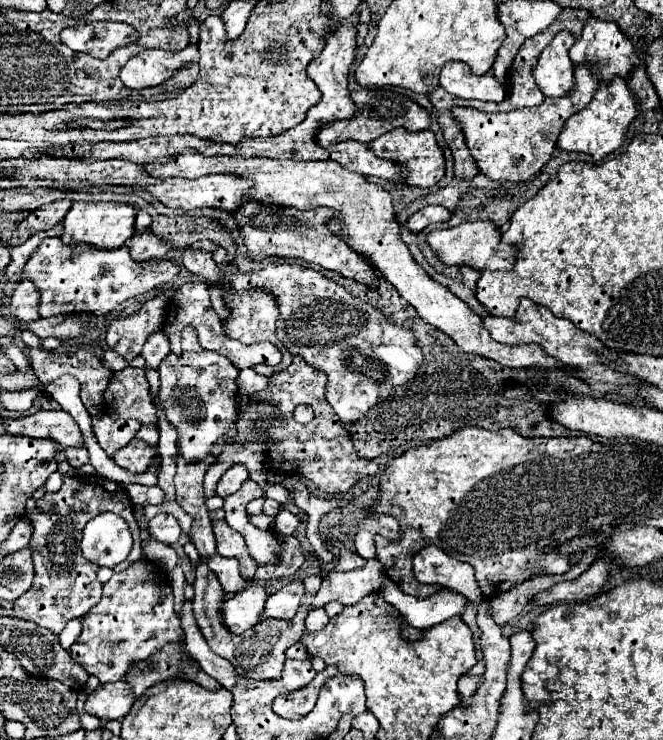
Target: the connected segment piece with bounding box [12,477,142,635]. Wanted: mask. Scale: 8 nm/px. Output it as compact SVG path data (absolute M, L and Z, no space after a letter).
M64 477L62 489L58 493L46 493L42 499L36 501L36 509L32 513L26 513L32 527L34 535L30 541L32 549L32 559L34 559L34 585L14 601L14 617L34 621L40 627L46 627L54 631L56 635L62 633L64 625L70 619L86 615L102 597L102 585L96 579L98 565L88 561L80 547L78 539L82 537L82 527L86 525L88 519L102 511L112 511L120 515L132 533L134 547L126 561L120 567L126 569L130 563L138 561L142 557L142 545L138 539L138 523L134 517L134 505L128 497L128 493L114 481L102 479L102 477Z

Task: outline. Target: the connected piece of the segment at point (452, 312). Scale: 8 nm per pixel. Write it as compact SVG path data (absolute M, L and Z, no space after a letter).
M184 151L180 155L174 155L166 163L148 163L146 171L150 175L184 175L188 179L198 179L200 175L210 173L236 173L246 175L254 179L254 195L250 195L252 201L260 203L272 203L278 207L296 207L306 209L306 205L328 205L336 209L338 215L332 217L328 227L336 233L340 233L356 251L370 257L370 261L384 273L384 277L398 289L398 293L418 311L418 315L444 331L454 343L474 355L482 355L486 359L492 359L504 367L512 369L544 369L544 371L564 371L560 369L558 361L536 343L528 345L504 345L492 339L490 331L482 327L480 317L454 293L450 293L442 283L434 281L410 255L406 243L400 237L400 225L396 221L394 209L392 209L392 197L386 189L382 189L378 183L368 181L362 173L354 173L344 169L340 163L334 161L294 161L294 159L268 159L268 157L238 157L238 155L214 155L204 157L198 151Z

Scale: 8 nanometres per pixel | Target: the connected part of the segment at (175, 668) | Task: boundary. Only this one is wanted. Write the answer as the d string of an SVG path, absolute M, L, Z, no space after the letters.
M166 643L162 649L152 653L150 659L136 661L128 671L130 673L126 673L124 681L132 687L136 697L140 697L148 687L162 679L178 677L178 671L182 671L184 677L196 681L206 689L218 687L216 679L206 675L202 669L196 667L194 661L190 661L190 655L184 651L180 643Z

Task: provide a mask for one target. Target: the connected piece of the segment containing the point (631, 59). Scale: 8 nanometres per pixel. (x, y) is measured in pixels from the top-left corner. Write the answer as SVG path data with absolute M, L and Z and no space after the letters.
M590 17L582 29L582 35L574 41L574 45L570 47L570 59L572 63L584 63L584 61L592 61L594 71L602 77L598 77L600 81L610 81L614 75L626 77L636 65L638 65L638 57L634 53L634 45L632 41L620 31L620 27L612 21L604 21L598 17Z

